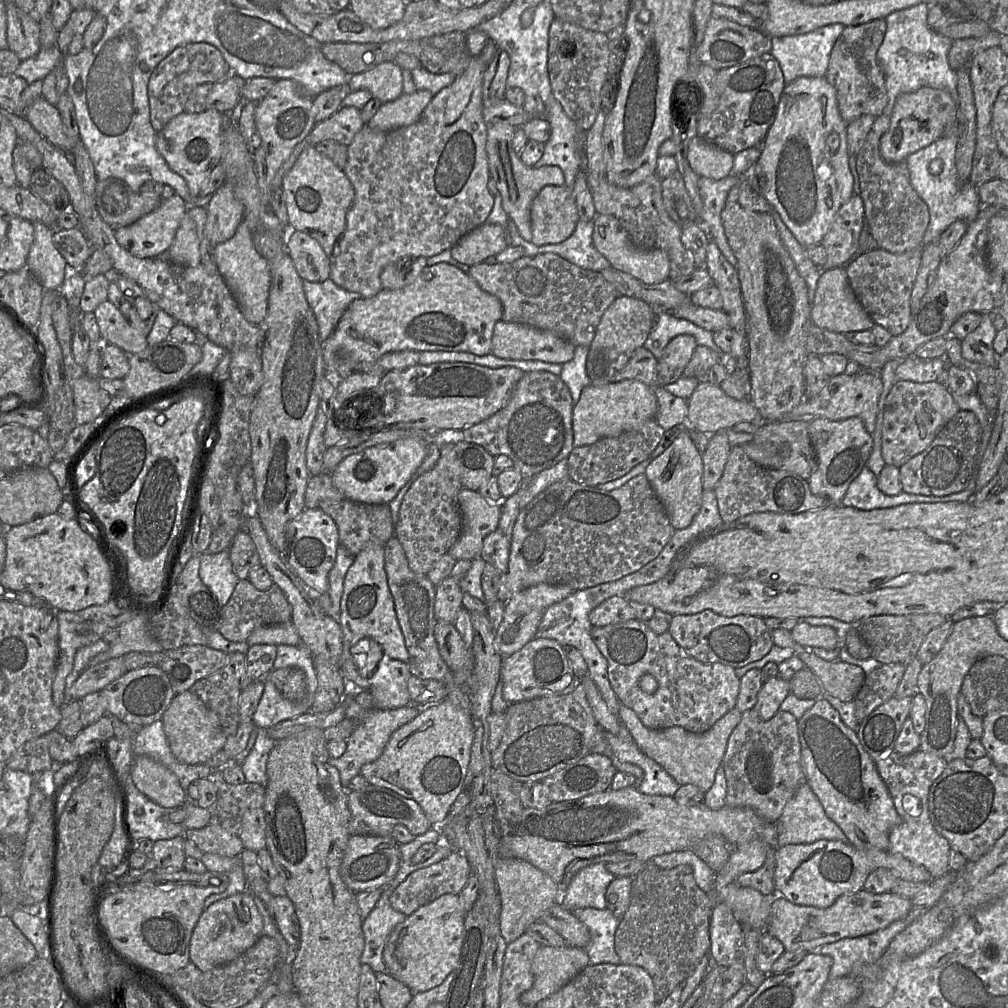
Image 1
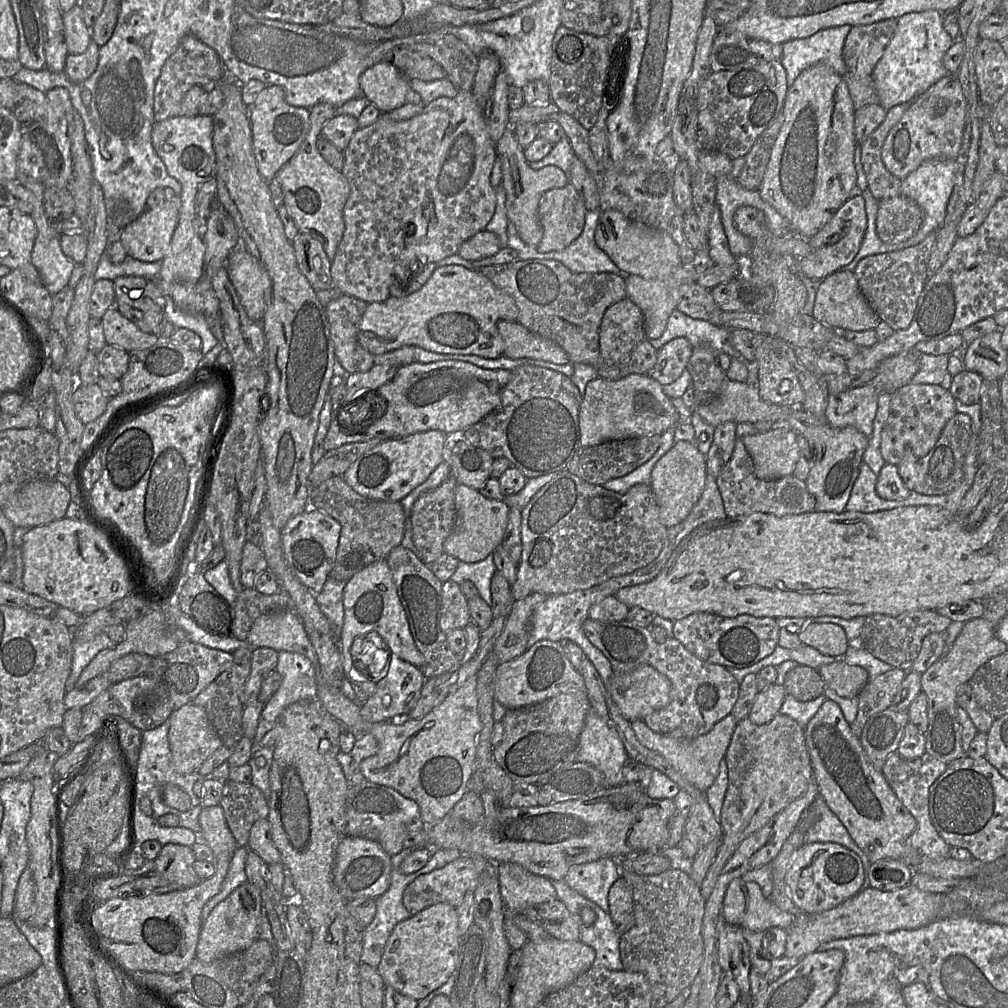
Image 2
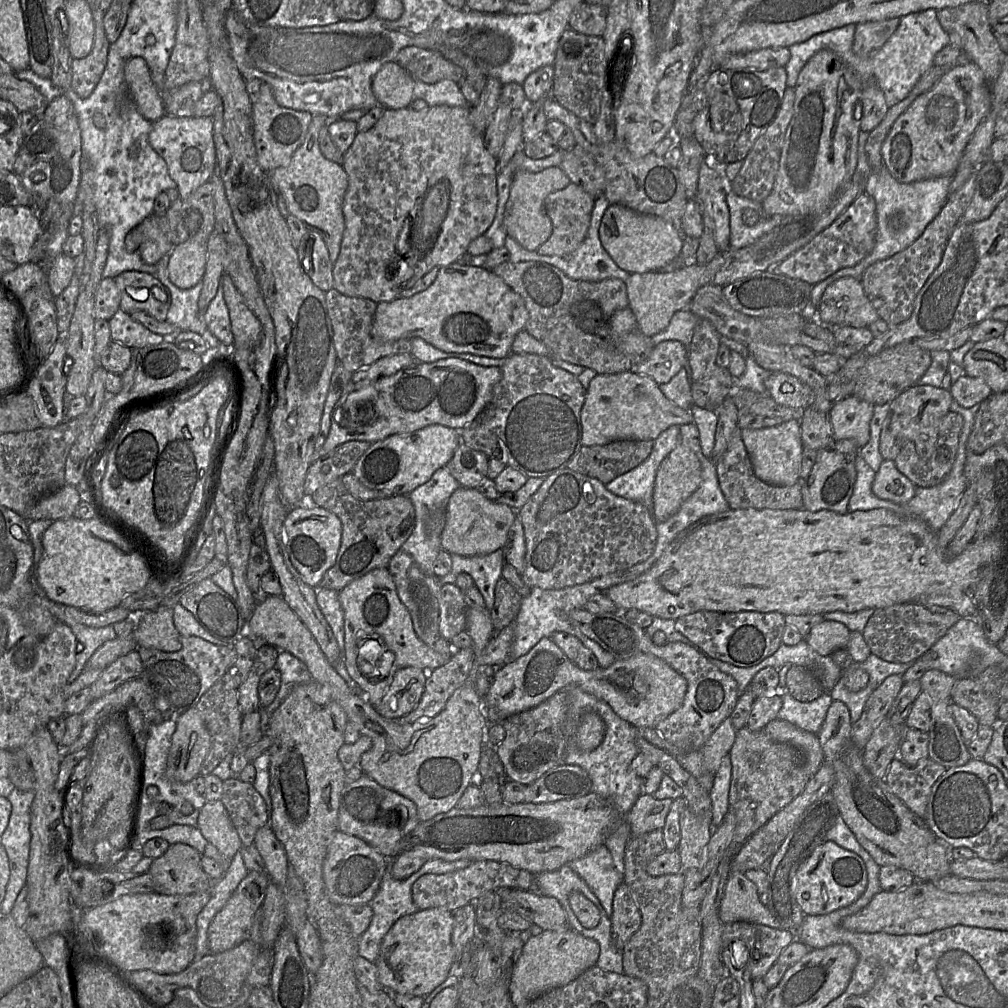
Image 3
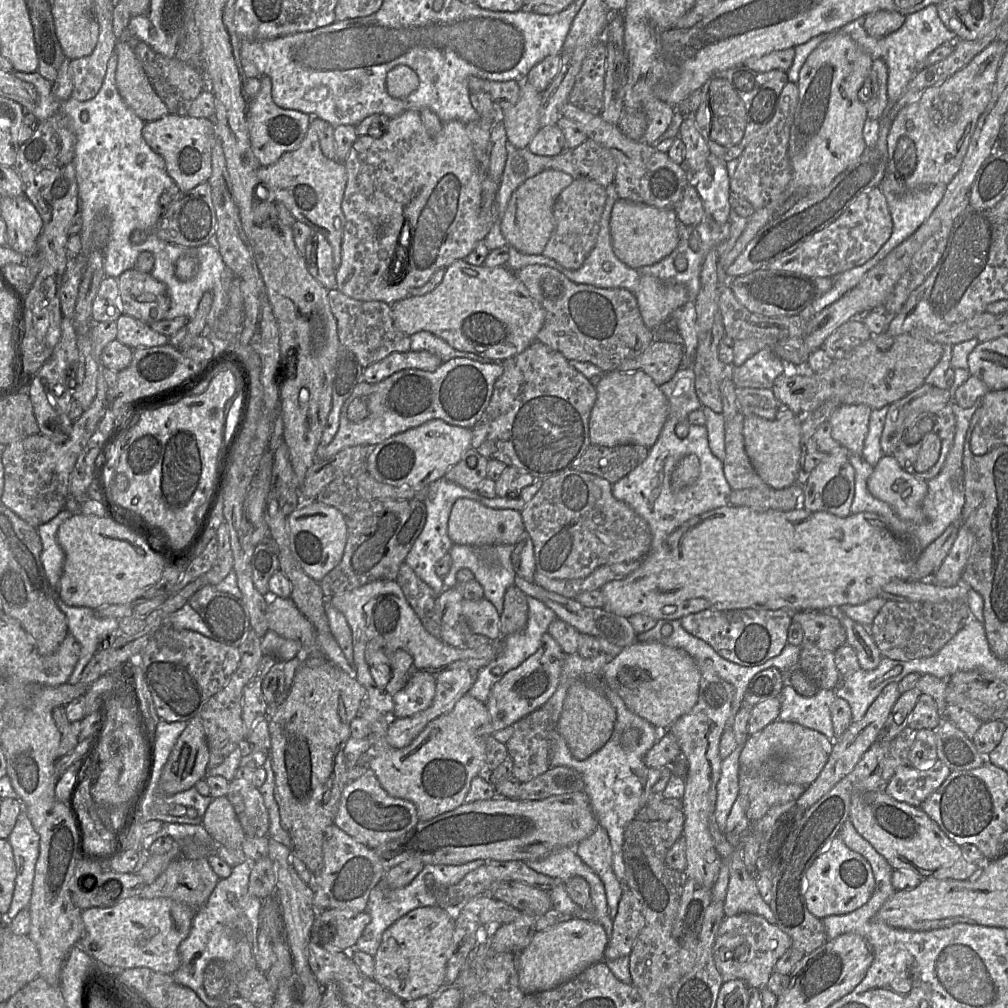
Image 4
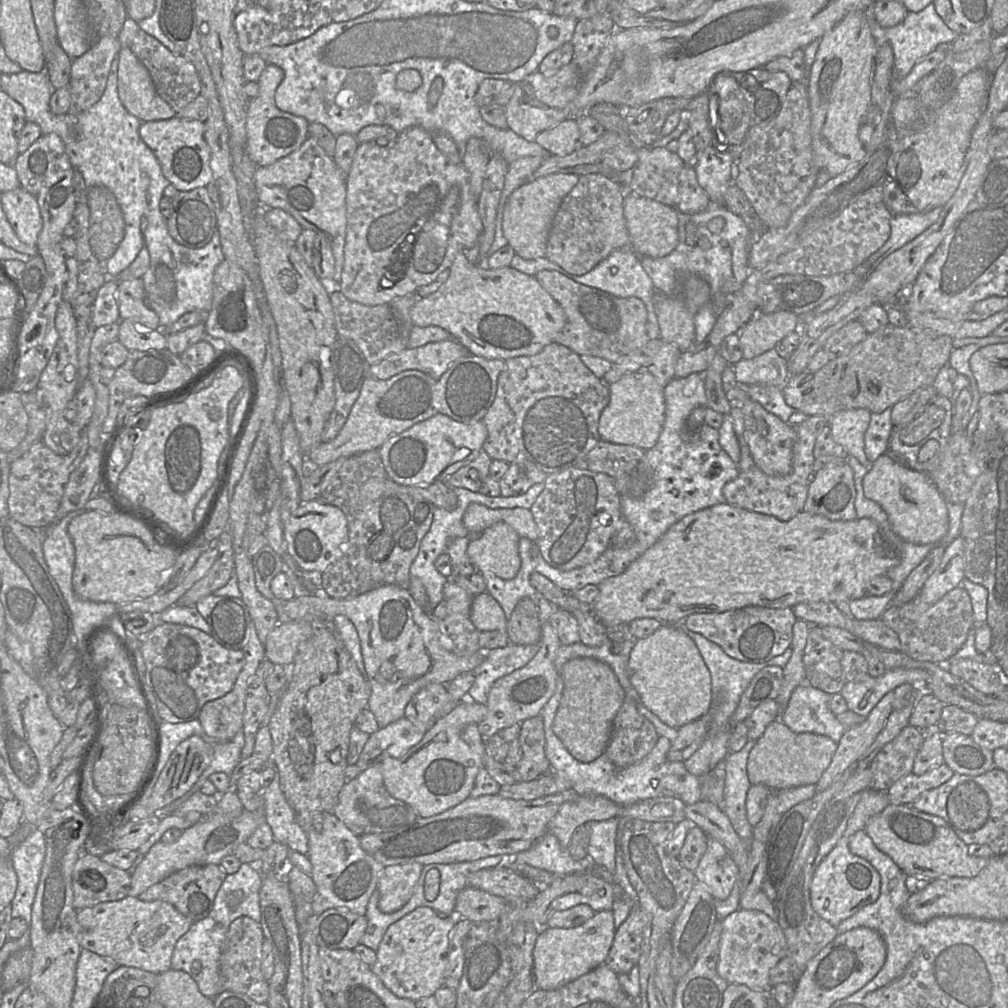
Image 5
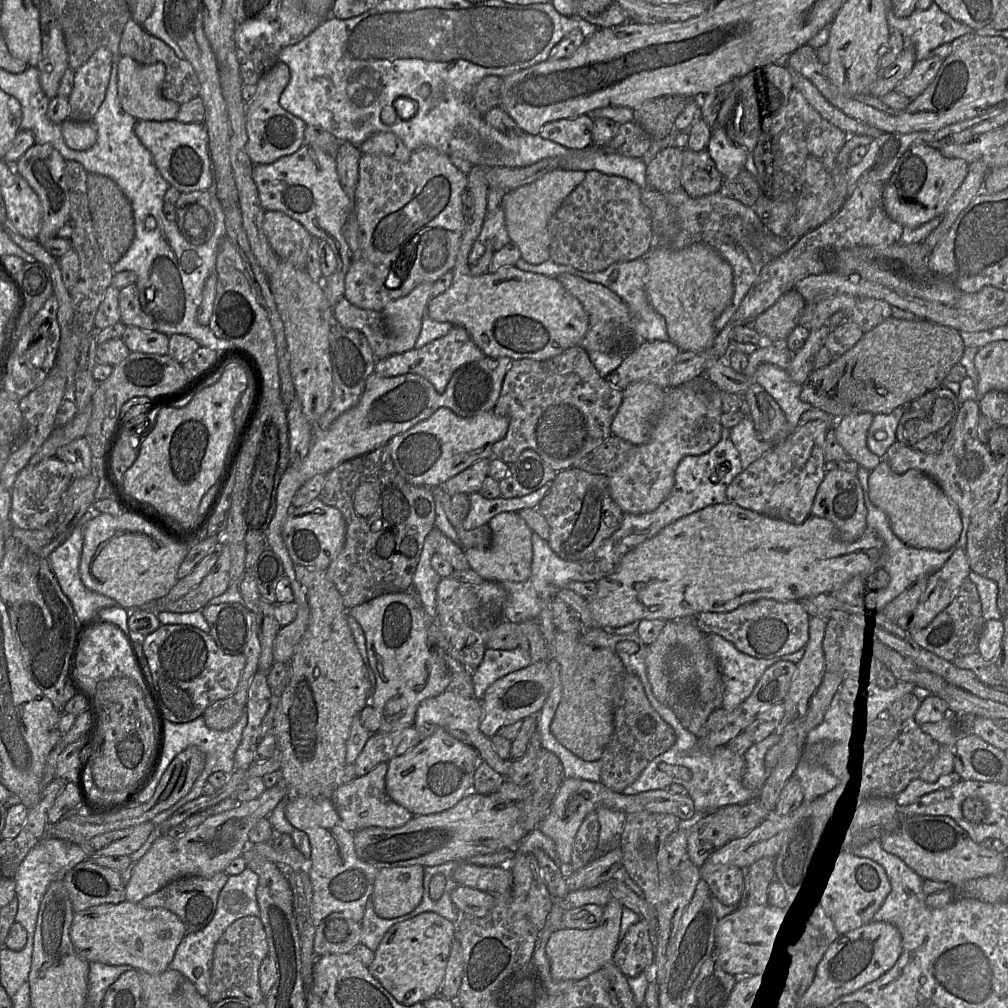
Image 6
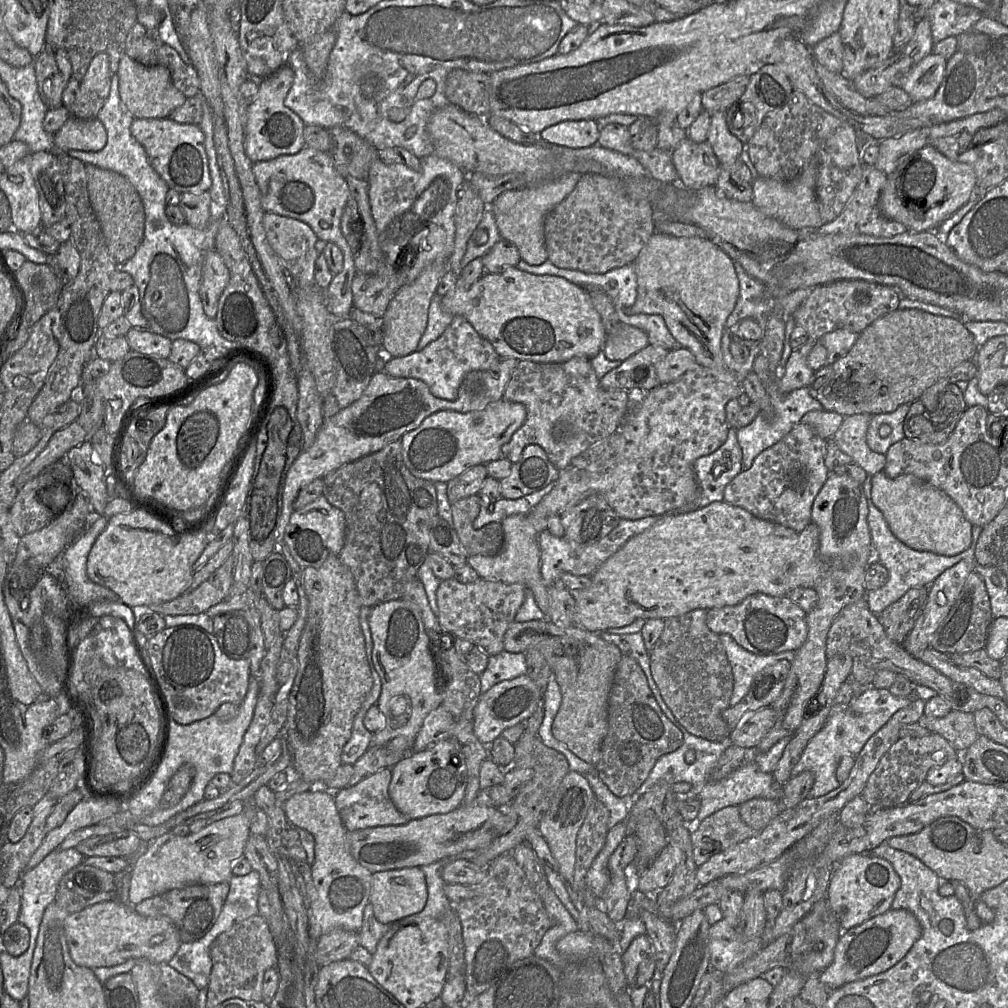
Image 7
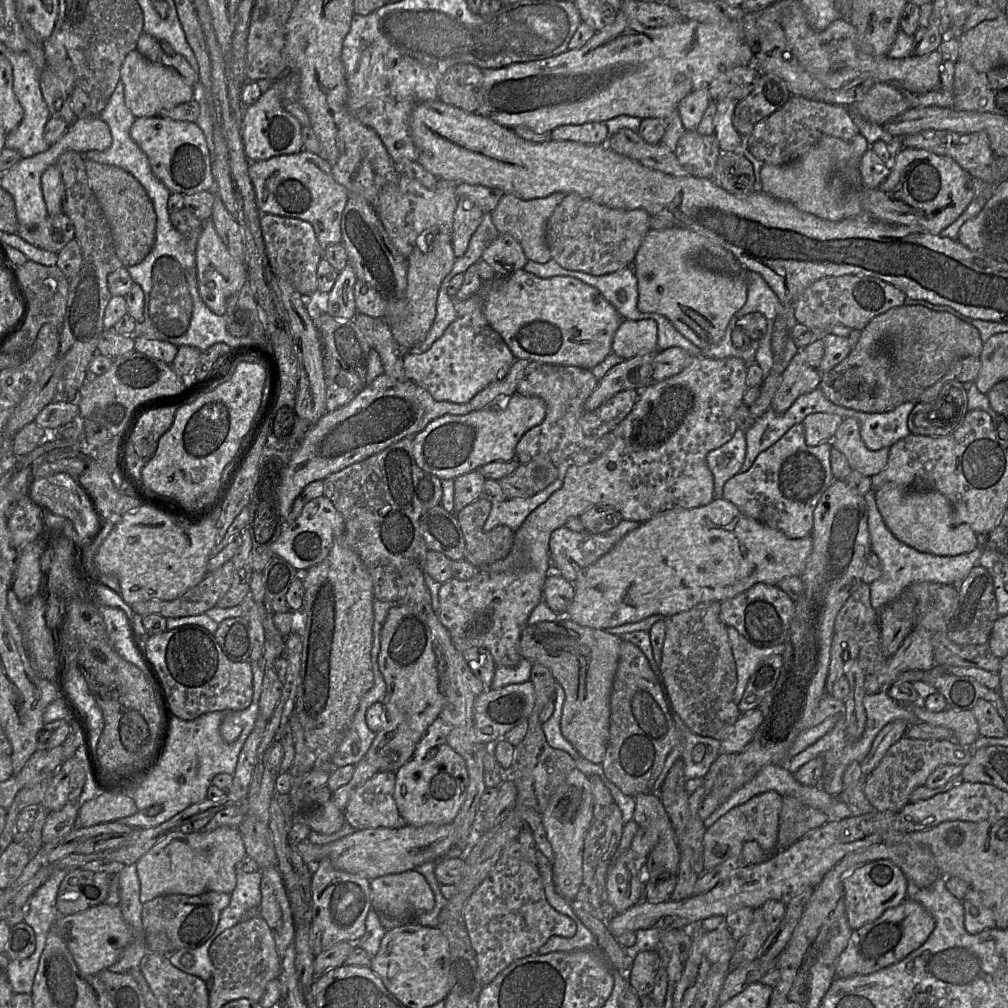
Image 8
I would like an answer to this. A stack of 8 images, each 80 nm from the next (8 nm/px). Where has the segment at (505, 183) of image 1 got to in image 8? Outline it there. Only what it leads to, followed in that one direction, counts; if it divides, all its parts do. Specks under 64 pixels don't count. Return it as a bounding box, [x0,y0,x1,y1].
[491,192,565,263]

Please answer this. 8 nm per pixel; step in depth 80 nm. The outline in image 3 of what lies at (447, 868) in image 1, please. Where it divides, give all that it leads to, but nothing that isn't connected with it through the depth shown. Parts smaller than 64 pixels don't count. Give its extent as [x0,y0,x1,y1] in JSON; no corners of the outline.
[412,860,536,912]

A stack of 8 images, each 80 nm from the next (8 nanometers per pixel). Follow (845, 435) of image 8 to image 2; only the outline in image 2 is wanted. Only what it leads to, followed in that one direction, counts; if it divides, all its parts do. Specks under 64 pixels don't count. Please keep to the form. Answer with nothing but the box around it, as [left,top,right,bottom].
[825,383,878,438]

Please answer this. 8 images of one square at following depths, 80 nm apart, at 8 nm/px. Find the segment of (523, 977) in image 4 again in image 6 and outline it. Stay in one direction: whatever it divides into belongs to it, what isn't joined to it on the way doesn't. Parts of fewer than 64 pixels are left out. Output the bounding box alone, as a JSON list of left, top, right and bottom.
[546,898,623,981]

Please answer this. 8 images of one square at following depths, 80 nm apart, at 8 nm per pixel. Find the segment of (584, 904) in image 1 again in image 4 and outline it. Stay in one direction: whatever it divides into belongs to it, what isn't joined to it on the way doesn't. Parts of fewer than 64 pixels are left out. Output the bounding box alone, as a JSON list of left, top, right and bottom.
[574,826,624,923]

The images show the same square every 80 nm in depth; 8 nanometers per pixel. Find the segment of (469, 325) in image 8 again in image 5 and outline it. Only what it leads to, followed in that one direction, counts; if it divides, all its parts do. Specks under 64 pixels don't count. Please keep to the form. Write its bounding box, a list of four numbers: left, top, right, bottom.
[370,337,472,380]

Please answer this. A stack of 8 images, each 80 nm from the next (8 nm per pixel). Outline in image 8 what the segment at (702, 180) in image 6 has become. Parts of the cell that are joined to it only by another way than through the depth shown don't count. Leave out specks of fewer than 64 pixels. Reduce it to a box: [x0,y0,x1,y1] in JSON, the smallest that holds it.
[674,130,722,180]

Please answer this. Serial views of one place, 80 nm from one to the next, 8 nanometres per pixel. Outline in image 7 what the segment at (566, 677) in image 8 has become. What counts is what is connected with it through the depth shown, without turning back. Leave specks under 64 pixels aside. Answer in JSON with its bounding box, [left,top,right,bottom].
[504,619,623,765]

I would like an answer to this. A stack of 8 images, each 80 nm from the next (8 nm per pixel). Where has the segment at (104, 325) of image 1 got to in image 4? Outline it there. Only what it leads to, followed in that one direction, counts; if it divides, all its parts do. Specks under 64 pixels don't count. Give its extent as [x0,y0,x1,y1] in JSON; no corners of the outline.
[116,314,169,349]

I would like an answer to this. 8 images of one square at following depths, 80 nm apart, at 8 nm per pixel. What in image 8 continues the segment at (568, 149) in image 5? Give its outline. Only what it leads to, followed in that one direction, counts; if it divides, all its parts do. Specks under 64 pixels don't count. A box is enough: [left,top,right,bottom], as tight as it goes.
[550,122,611,145]

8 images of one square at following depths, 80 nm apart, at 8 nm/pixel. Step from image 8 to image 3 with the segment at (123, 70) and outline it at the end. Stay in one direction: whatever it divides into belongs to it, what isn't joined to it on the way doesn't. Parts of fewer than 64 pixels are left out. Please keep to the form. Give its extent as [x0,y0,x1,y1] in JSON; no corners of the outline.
[124,57,167,122]

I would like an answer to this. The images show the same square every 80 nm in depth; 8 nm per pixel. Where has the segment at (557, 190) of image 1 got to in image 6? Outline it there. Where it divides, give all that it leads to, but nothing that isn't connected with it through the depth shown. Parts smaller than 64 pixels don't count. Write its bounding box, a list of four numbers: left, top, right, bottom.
[548,171,654,272]

